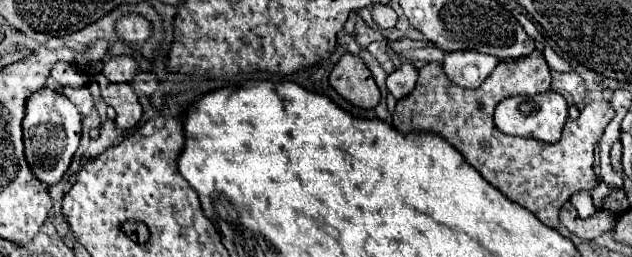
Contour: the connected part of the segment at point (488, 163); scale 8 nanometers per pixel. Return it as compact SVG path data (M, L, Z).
M539 51L521 59L499 63L493 69L493 75L489 75L479 89L463 89L447 79L441 63L427 63L419 69L415 89L397 101L393 127L403 133L419 129L443 135L493 187L497 187L511 201L529 209L541 223L555 229L559 225L557 213L561 205L575 193L593 191L597 187L593 153L607 123L613 119L613 109L603 99L591 101L577 119L567 119L561 141L553 145L535 139L509 137L495 127L493 111L501 99L513 95L535 95L549 89L549 85L551 71Z

